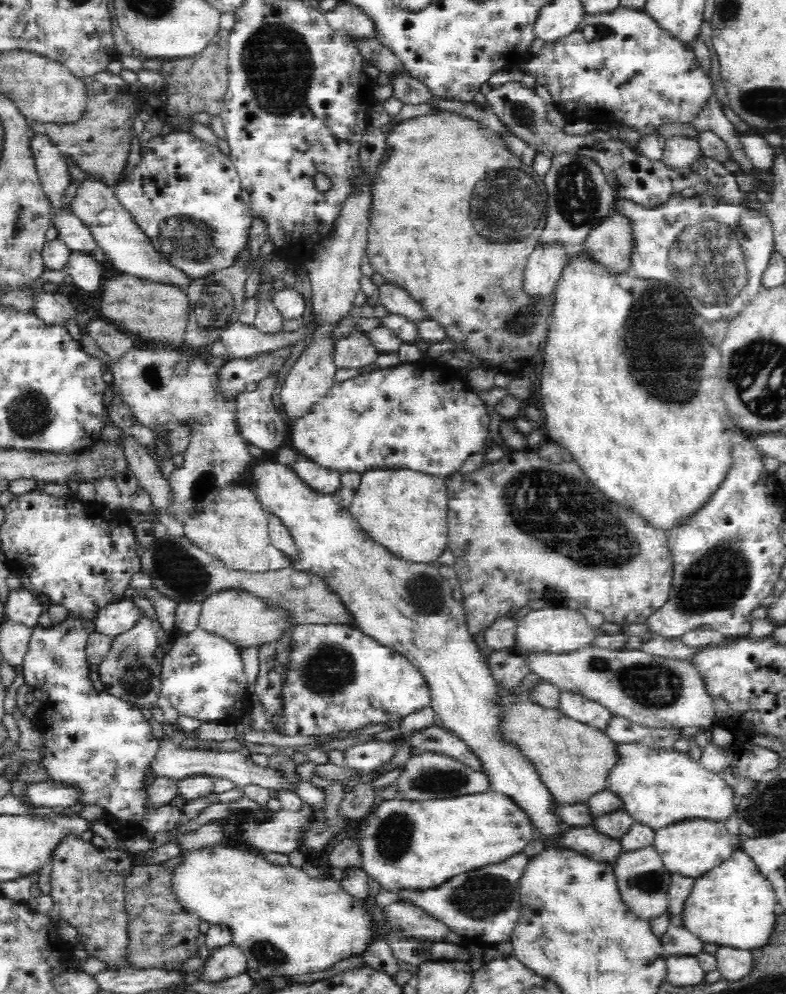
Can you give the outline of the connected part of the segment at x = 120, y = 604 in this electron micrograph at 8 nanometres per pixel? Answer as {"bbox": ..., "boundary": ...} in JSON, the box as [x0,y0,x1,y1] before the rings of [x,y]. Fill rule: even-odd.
{"bbox":[90,597,144,636],"boundary":[[[124,597],[114,604],[108,604],[97,614],[90,626],[92,631],[97,630],[108,636],[118,636],[130,630],[136,623],[144,619],[142,610],[134,604],[132,597]]]}

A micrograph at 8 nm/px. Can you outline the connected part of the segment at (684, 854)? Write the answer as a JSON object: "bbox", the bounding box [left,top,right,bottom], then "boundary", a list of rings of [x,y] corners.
{"bbox":[653,819,735,879],"boundary":[[[690,819],[657,829],[653,846],[662,857],[668,872],[697,879],[732,856],[735,848],[730,839],[724,823]]]}

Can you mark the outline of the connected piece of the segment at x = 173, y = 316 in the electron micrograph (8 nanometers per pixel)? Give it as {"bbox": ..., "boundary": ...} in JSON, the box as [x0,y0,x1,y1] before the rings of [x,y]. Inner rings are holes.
{"bbox":[102,273,190,347],"boundary":[[[120,273],[102,284],[102,314],[110,322],[144,340],[182,347],[190,313],[187,291],[180,284],[166,280],[148,280],[146,277]]]}

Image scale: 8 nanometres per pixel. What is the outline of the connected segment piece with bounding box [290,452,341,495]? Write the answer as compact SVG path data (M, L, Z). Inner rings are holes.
M297 452L296 461L290 469L302 483L316 493L332 495L341 486L340 473L314 462L309 456Z

